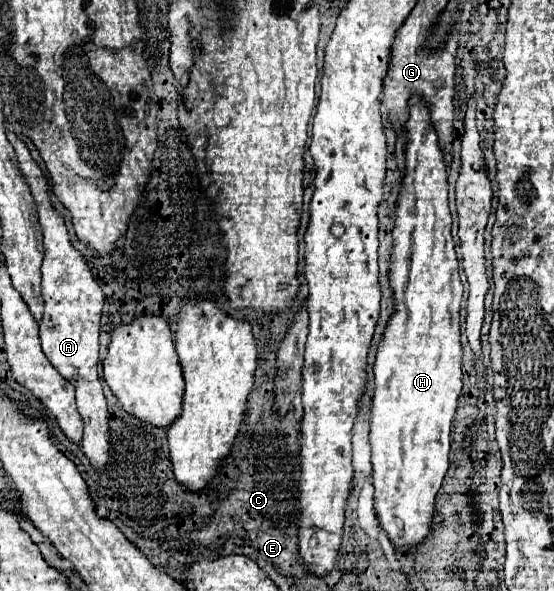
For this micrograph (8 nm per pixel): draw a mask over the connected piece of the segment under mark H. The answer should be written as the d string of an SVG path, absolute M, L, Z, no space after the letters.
M412 96L406 130L406 174L396 202L396 226L392 232L394 252L390 262L390 286L394 288L396 312L386 326L374 364L376 388L370 420L374 510L380 520L380 528L386 532L392 546L402 554L410 554L424 544L434 524L434 498L450 468L450 432L462 392L462 344L458 324L462 282L458 276L454 240L450 236L452 216L448 210L448 170L438 136L430 124L430 112L422 98Z

